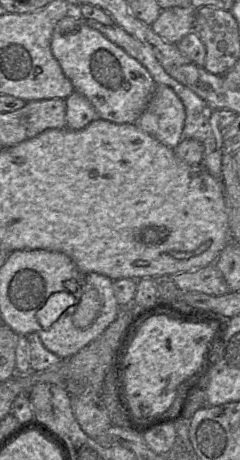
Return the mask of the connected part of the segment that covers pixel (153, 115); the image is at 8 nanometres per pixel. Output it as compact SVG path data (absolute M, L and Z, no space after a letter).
M156 85L148 106L134 123L162 144L175 149L182 140L185 118L185 108L177 94L166 85Z

